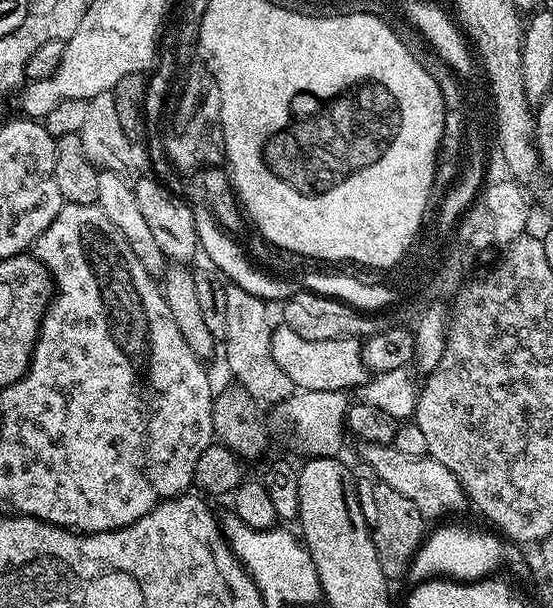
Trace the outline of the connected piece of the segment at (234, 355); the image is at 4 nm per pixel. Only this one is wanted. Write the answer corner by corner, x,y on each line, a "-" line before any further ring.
227,285
224,292
224,309
228,316
228,336
224,339
226,346
226,366
237,385
248,392
260,404
273,408
279,402
288,400
296,393
292,379
283,372
280,364
272,360
272,332
270,314
266,311
268,302
257,298
238,286

